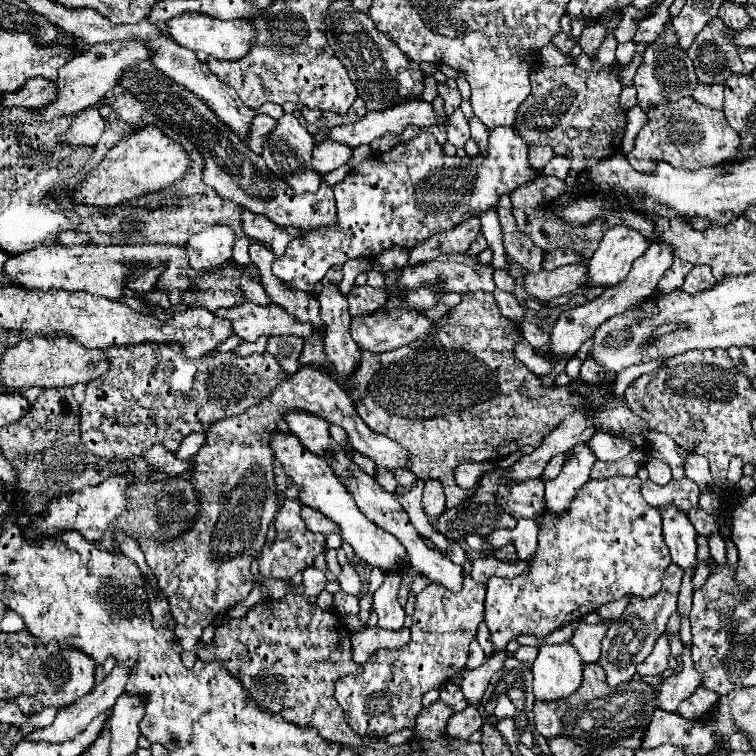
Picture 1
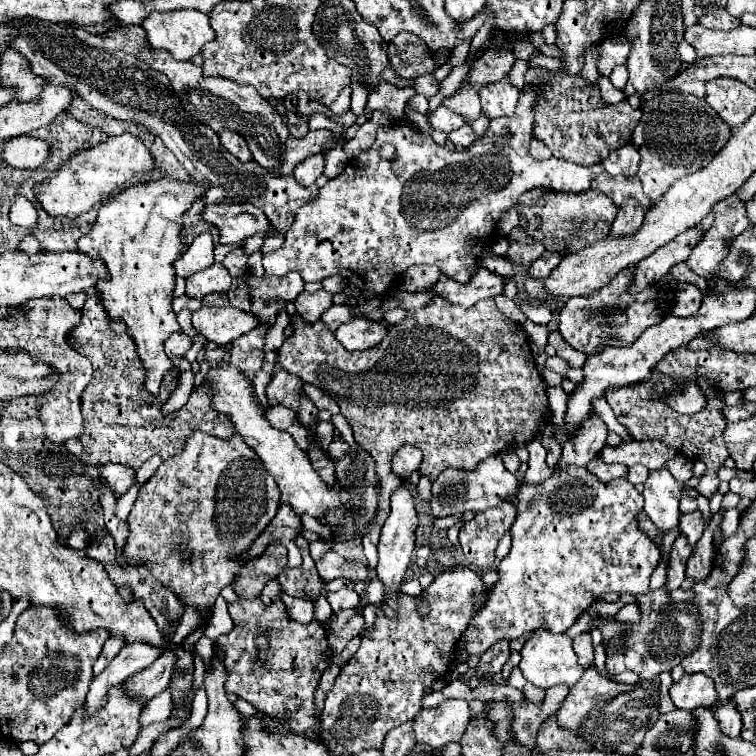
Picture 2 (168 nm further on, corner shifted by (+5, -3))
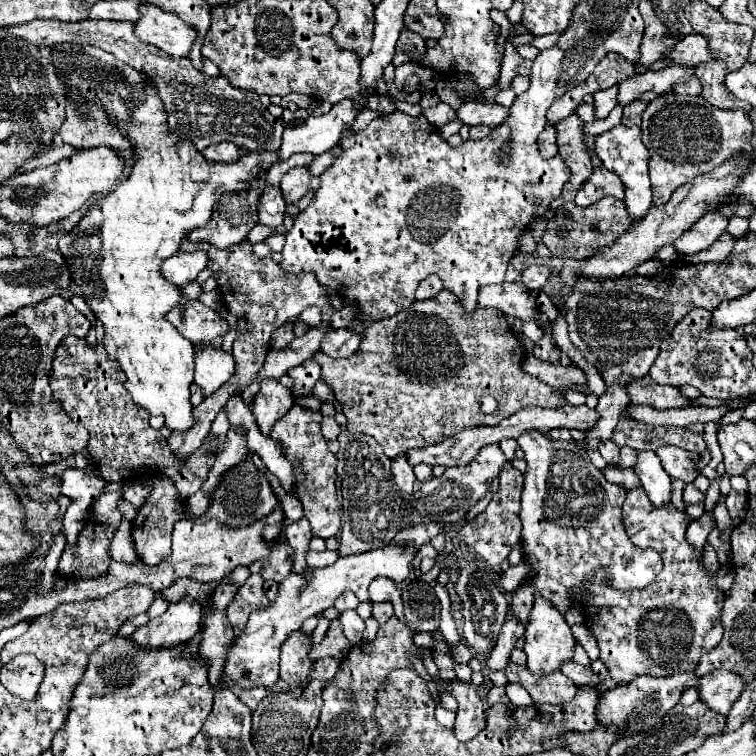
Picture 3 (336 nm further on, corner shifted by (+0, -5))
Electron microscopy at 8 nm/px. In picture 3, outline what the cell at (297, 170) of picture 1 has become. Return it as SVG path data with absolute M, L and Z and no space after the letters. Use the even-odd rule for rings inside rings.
M46 19L6 27L4 31L32 45L54 45L62 41L88 43L112 53L120 61L132 65L136 71L148 73L164 101L164 107L168 109L170 129L194 143L198 151L220 141L232 141L238 147L244 147L246 151L276 151L280 147L284 127L260 103L258 93L240 87L230 87L224 77L206 77L202 71L194 69L188 59L172 59L164 51L158 51L154 45L144 45L134 35L134 27L136 25L132 23L104 19L84 19L80 23Z

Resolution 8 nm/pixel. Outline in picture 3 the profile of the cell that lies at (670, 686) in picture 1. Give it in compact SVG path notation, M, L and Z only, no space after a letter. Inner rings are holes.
M712 671L704 677L700 677L700 685L696 685L700 701L708 705L708 709L726 715L732 707L732 703L740 697L744 689L744 683L740 681L740 675L732 671Z

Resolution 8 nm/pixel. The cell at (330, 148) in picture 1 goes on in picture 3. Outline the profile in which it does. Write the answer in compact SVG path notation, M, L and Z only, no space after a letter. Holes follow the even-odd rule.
M294 167L290 169L284 177L282 177L282 183L280 183L280 189L282 189L282 195L286 201L300 201L300 197L310 189L310 171L308 167Z

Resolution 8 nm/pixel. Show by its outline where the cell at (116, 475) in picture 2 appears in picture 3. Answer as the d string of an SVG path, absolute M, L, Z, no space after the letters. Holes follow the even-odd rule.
M66 469L62 475L62 495L72 497L72 505L63 516L63 533L66 543L76 545L76 537L80 535L80 529L84 525L84 517L92 501L102 495L108 481L104 481L96 473L80 469Z

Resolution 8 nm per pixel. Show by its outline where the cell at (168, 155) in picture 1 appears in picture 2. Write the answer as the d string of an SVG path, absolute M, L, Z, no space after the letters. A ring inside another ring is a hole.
M133 135L109 137L107 141L101 141L99 145L79 151L71 159L63 161L51 177L35 185L33 193L35 199L41 203L41 207L47 211L47 215L51 217L83 215L91 211L97 203L101 203L105 197L117 193L125 185L135 183L135 179L149 177L151 167L153 157L137 137Z

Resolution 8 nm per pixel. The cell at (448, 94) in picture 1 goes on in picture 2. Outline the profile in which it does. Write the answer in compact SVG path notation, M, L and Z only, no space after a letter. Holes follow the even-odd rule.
M421 75L421 77L415 77L413 81L415 81L413 83L415 93L423 93L425 97L431 97L439 91L439 81L433 75Z

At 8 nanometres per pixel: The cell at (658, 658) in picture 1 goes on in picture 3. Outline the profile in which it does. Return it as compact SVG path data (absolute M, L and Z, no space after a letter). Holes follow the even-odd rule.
M642 487L628 491L628 501L624 503L624 525L626 533L632 539L636 547L652 547L662 555L664 569L656 577L652 585L646 589L636 589L636 591L616 591L608 585L608 575L600 569L596 571L596 577L590 581L584 581L584 587L592 595L586 601L586 621L592 631L592 635L598 641L600 647L600 661L608 667L608 673L614 681L630 683L632 679L640 675L650 675L650 677L666 677L672 673L680 671L692 671L700 657L714 649L720 639L722 639L722 625L720 625L720 609L724 601L724 591L720 591L714 585L714 575L706 573L700 569L698 559L702 551L692 549L686 539L686 527L690 525L690 517L686 513L676 511L674 505L666 505L662 509L656 509L650 501L648 495L644 493Z

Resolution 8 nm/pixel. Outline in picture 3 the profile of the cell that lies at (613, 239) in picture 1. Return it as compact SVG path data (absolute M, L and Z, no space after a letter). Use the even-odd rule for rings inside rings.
M618 125L618 127L602 133L596 139L596 155L602 159L606 169L614 171L622 179L624 191L626 191L624 203L626 203L628 213L634 219L642 219L648 213L648 209L652 207L652 191L650 191L650 179L648 179L650 153L648 153L648 149L644 147L644 143L640 139L640 129Z

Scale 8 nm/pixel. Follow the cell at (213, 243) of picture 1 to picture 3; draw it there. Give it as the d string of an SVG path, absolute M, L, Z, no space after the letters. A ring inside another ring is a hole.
M206 251L176 253L162 265L162 275L174 285L186 285L198 277L198 273L208 265Z

